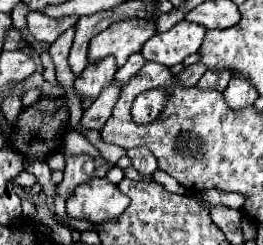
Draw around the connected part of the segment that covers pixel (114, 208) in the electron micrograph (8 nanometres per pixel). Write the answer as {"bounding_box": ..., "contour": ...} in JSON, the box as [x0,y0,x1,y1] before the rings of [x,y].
{"bounding_box":[66,178,130,226],"contour":[[[92,178],[90,182],[80,184],[66,200],[66,212],[70,218],[88,220],[98,226],[102,222],[118,218],[130,200],[118,190],[116,184],[110,184],[106,178]]]}

